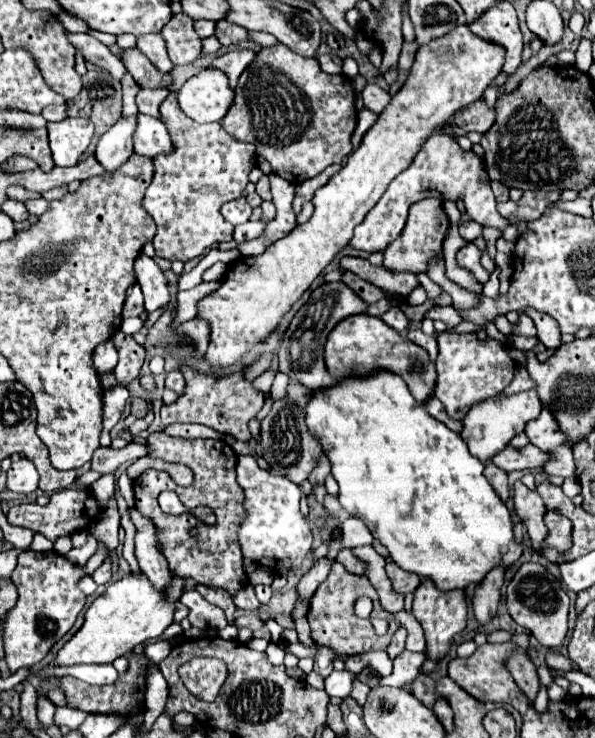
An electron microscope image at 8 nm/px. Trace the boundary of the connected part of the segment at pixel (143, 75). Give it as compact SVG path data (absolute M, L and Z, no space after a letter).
M136 47L124 49L120 59L140 87L166 87L170 83L170 75L162 75Z

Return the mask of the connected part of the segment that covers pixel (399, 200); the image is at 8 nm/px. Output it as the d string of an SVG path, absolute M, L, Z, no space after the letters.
M446 125L432 131L428 139L424 139L418 155L410 163L410 167L400 173L386 189L378 205L374 205L364 223L354 229L354 237L350 241L352 247L362 249L362 251L384 251L390 241L394 241L406 223L408 217L408 207L416 201L428 199L428 197L438 197L438 199L448 199L448 201L462 201L470 219L484 225L484 227L494 227L504 231L510 223L506 217L502 217L496 211L496 201L494 193L490 189L490 177L484 167L484 161L474 153L474 151L464 151L450 133L444 133Z

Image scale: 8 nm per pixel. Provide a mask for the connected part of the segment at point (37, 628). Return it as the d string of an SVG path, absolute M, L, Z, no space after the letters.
M22 551L18 555L18 565L12 573L12 583L18 589L18 601L4 615L4 653L12 673L20 667L32 667L42 661L50 647L70 631L86 603L86 595L76 587L82 575L84 571L80 565L66 561L56 551Z

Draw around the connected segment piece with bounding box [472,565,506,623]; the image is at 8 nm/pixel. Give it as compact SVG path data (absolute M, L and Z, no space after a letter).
M504 565L494 567L484 579L482 583L476 585L474 589L474 597L472 597L472 605L474 605L474 615L480 623L486 623L490 617L494 617L498 601L500 601L500 589L504 583Z

